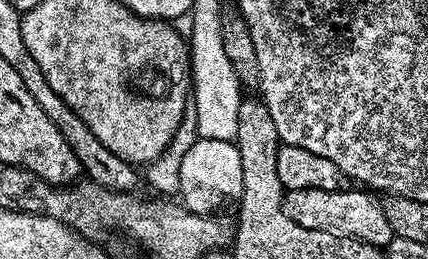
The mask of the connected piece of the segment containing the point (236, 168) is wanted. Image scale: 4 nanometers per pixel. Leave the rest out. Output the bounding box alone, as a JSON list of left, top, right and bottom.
[177,139,243,216]

